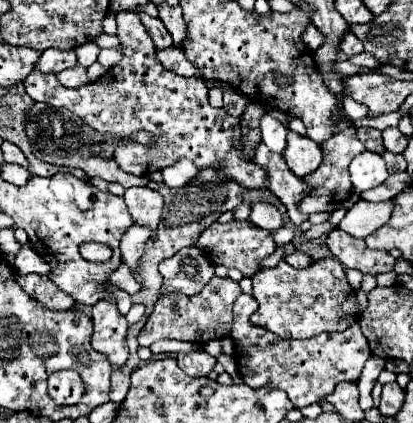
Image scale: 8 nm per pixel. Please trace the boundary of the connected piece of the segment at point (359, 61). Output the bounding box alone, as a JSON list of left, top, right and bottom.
[348,53,380,69]

